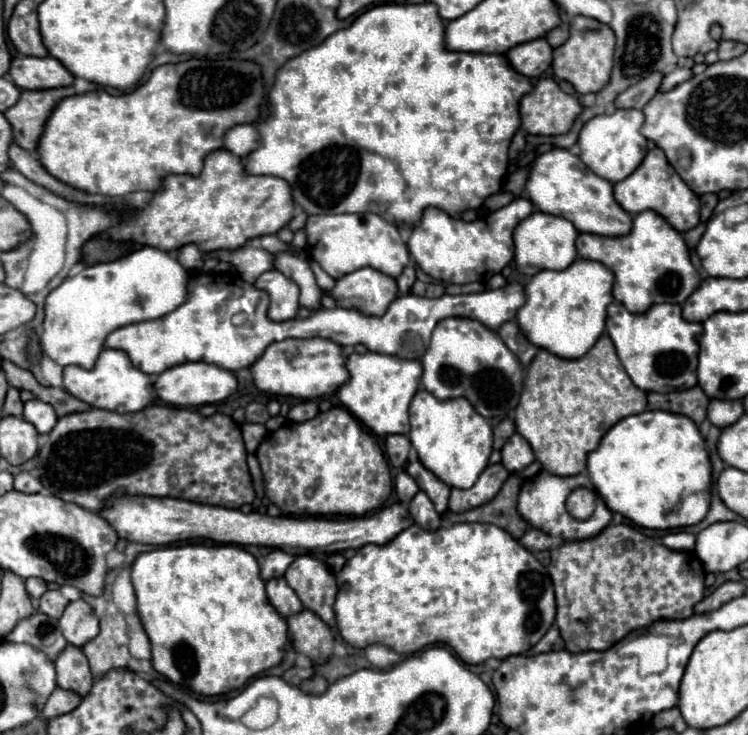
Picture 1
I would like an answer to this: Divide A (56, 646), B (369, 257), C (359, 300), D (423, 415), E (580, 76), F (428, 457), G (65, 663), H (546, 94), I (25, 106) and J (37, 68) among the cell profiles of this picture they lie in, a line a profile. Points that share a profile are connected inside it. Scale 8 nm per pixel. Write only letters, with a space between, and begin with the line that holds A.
A
B
C
D F
E
G
H
I
J

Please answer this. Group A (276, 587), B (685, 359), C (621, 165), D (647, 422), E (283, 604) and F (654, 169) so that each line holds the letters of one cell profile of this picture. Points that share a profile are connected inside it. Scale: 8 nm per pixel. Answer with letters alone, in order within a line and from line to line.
A E
B
C
D
F

